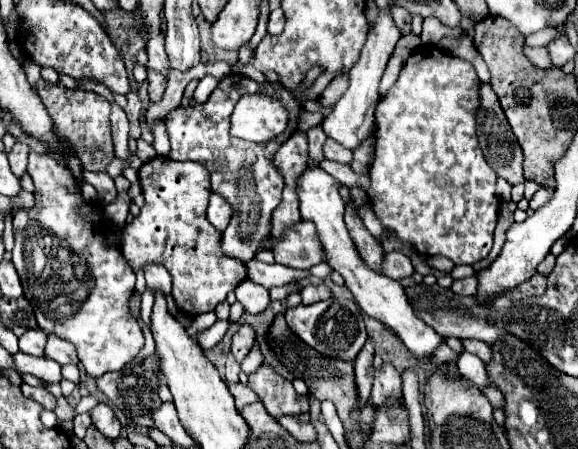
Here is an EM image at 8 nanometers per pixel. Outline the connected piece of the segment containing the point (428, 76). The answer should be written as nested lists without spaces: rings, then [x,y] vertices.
[[[422,45],[422,49],[414,51],[410,55],[410,59],[406,61],[406,65],[400,71],[398,81],[392,85],[392,89],[386,93],[386,97],[382,97],[382,101],[376,107],[376,153],[374,153],[374,163],[370,167],[370,179],[372,185],[368,189],[368,197],[372,201],[372,209],[376,213],[376,217],[382,221],[382,225],[390,231],[394,231],[402,241],[412,243],[420,253],[424,255],[444,255],[448,259],[454,261],[454,265],[472,265],[480,259],[486,259],[490,249],[492,249],[492,235],[496,229],[496,221],[498,221],[498,197],[494,193],[496,187],[496,173],[490,169],[490,165],[484,161],[482,149],[478,145],[478,137],[476,137],[476,113],[480,107],[480,79],[472,67],[472,63],[460,59],[460,57],[452,57],[446,51],[434,47],[434,45]]]

